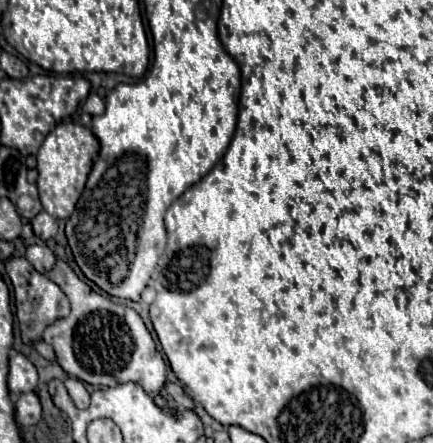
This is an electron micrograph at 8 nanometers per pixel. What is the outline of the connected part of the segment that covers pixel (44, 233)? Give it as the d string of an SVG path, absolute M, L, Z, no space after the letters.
M40 211L30 223L32 223L34 233L40 239L44 239L44 241L48 241L50 237L54 237L56 231L58 231L58 221L52 215L48 215L46 211Z

